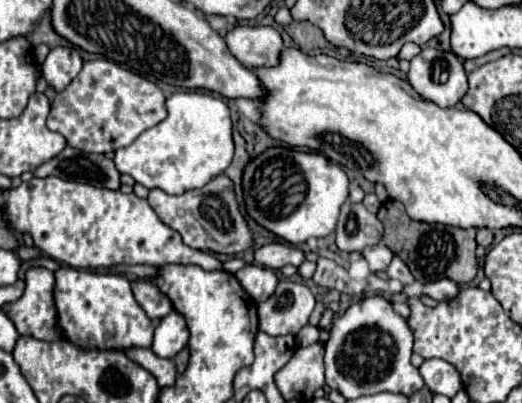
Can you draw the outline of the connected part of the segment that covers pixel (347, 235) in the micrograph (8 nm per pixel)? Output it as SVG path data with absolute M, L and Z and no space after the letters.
M346 202L342 206L336 226L336 246L350 254L362 252L366 246L374 246L382 240L382 222L376 214L370 214L364 204Z

